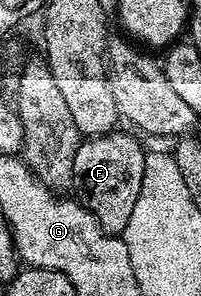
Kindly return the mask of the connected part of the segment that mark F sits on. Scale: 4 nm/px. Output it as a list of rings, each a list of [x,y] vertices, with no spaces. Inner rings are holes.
[[[115,129],[106,135],[83,138],[72,161],[73,194],[82,206],[89,209],[92,217],[100,221],[100,229],[109,235],[121,236],[125,232],[128,217],[132,217],[132,208],[136,205],[136,197],[140,197],[147,152],[142,151],[138,144],[139,136],[134,135],[125,135],[122,129]]]

